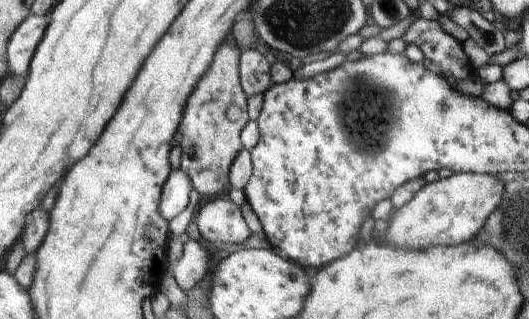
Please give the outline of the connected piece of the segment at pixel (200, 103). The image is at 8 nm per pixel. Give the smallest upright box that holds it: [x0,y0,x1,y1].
[179,36,247,198]

